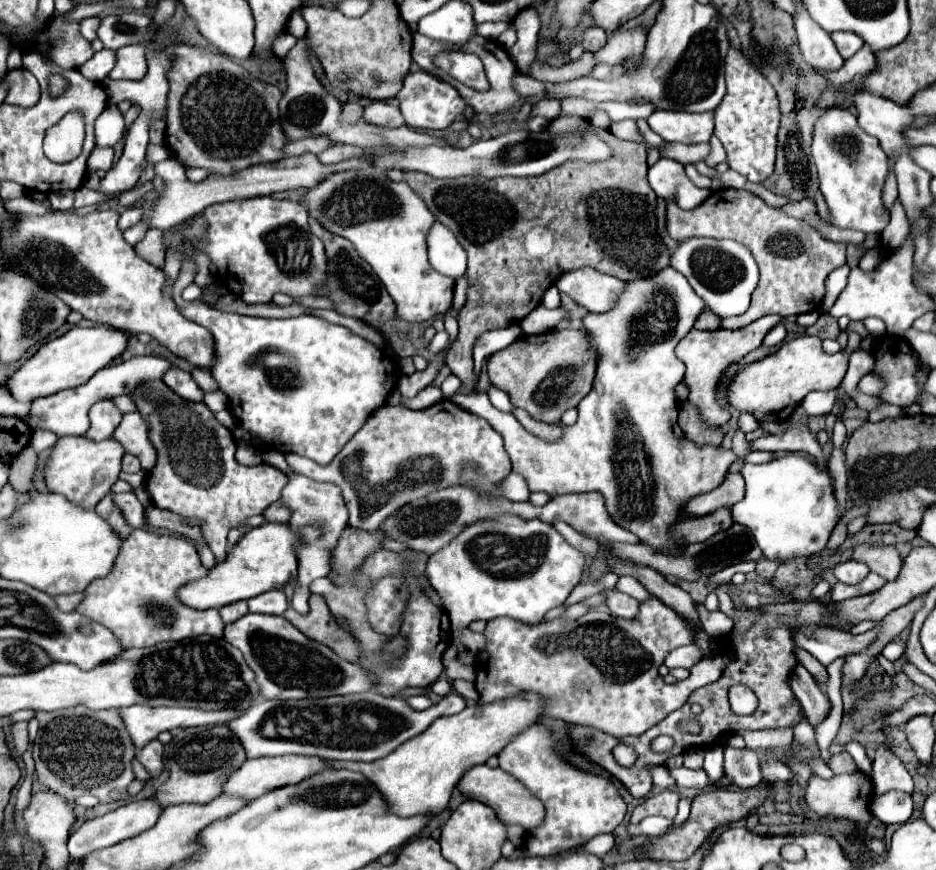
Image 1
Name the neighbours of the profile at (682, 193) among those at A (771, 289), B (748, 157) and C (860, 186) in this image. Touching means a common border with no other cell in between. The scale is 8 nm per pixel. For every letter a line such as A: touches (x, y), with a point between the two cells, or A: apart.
A: touches (689, 209)
B: apart
C: apart

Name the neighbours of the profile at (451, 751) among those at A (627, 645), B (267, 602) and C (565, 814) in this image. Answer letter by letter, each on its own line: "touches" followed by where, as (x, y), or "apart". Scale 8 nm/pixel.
A: touches (517, 695)
B: apart
C: touches (515, 735)

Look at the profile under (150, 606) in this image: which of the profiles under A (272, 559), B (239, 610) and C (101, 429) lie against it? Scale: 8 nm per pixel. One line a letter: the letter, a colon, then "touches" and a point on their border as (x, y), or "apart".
A: touches (188, 605)
B: touches (220, 617)
C: apart

